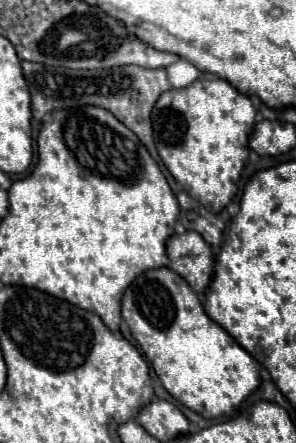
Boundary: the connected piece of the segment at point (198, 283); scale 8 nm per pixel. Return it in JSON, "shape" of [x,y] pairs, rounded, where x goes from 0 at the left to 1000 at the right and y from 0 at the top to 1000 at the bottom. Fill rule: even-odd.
{"shape":[[[628,521],[615,530],[588,526],[561,549],[561,571],[574,585],[568,603],[581,612],[595,612],[601,621],[615,621],[655,657],[682,657],[703,648],[703,639],[716,630],[716,607],[723,607],[723,576],[716,576],[709,558],[696,553],[696,544],[682,540],[676,526],[662,526],[662,521]]]}

